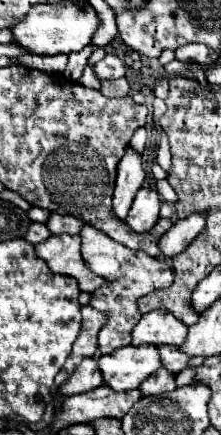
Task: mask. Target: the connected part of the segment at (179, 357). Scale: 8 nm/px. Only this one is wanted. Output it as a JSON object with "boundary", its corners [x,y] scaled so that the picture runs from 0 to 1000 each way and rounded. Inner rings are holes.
{"boundary":[[[724,793],[715,802],[724,802],[724,830],[733,830],[733,844],[742,844],[742,848],[769,848],[769,857],[824,853],[824,848],[851,839],[851,830],[860,830],[860,821],[833,816],[805,798],[778,798],[778,793]]]}

